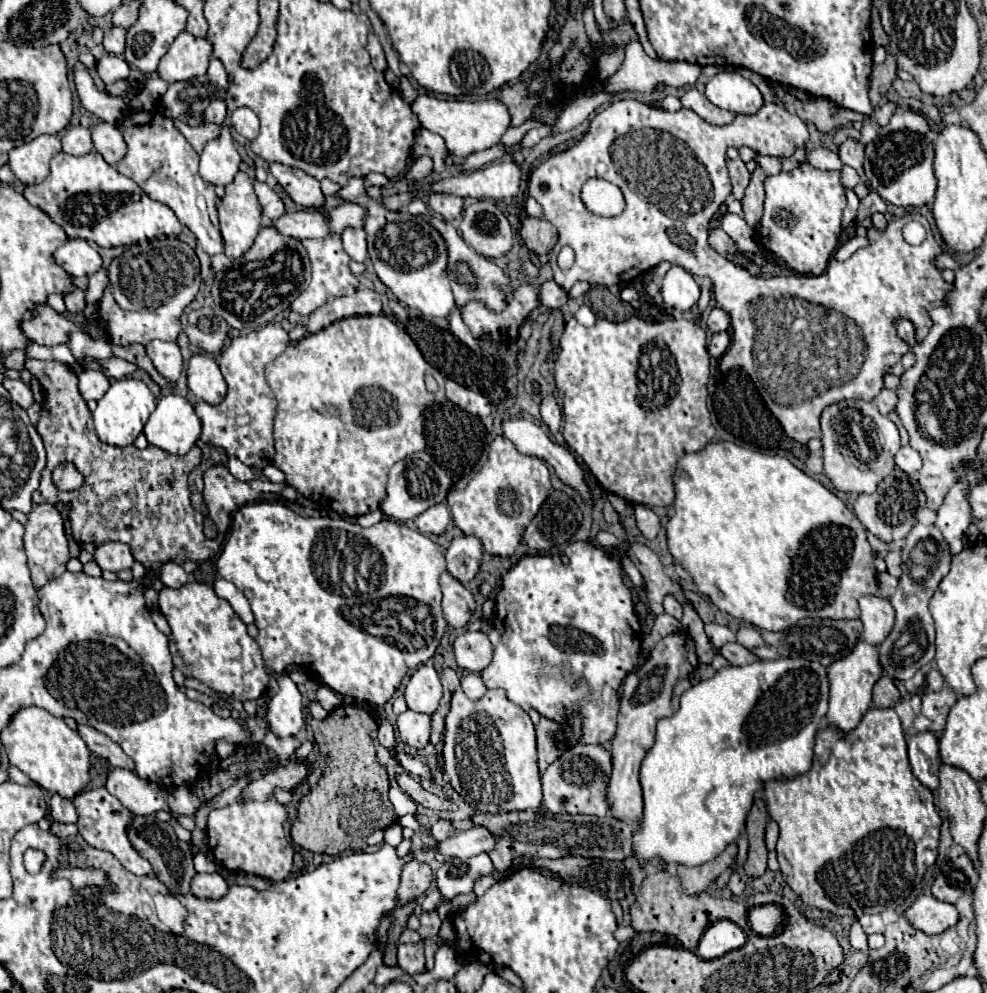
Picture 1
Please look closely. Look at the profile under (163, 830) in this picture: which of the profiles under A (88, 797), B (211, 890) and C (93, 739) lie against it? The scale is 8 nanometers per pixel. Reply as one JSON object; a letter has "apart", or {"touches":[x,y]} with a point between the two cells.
{"A":{"touches":[135,848]},"B":{"touches":[191,882]},"C":"apart"}

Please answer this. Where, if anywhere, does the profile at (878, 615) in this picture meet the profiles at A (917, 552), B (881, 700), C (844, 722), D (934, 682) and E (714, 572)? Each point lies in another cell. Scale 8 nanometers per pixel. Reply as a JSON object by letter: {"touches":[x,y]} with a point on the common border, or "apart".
{"A":{"touches":[894,621]},"B":"apart","C":{"touches":[868,641]},"D":"apart","E":{"touches":[860,597]}}

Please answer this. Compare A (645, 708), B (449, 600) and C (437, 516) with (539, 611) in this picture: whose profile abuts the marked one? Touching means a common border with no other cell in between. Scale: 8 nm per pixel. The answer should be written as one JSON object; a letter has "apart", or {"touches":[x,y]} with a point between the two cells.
{"A":{"touches":[618,701]},"B":"apart","C":"apart"}

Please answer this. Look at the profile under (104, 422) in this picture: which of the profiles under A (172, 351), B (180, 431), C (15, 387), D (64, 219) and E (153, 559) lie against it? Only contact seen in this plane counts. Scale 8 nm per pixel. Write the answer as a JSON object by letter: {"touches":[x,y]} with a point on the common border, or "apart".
{"A":"apart","B":{"touches":[150,415]},"C":"apart","D":"apart","E":{"touches":[100,439]}}

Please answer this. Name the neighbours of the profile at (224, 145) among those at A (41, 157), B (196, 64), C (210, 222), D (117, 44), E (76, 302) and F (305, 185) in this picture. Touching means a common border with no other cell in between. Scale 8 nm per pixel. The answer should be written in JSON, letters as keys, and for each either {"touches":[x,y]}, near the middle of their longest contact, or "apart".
{"A":"apart","B":"apart","C":{"touches":[200,175]},"D":"apart","E":"apart","F":"apart"}

